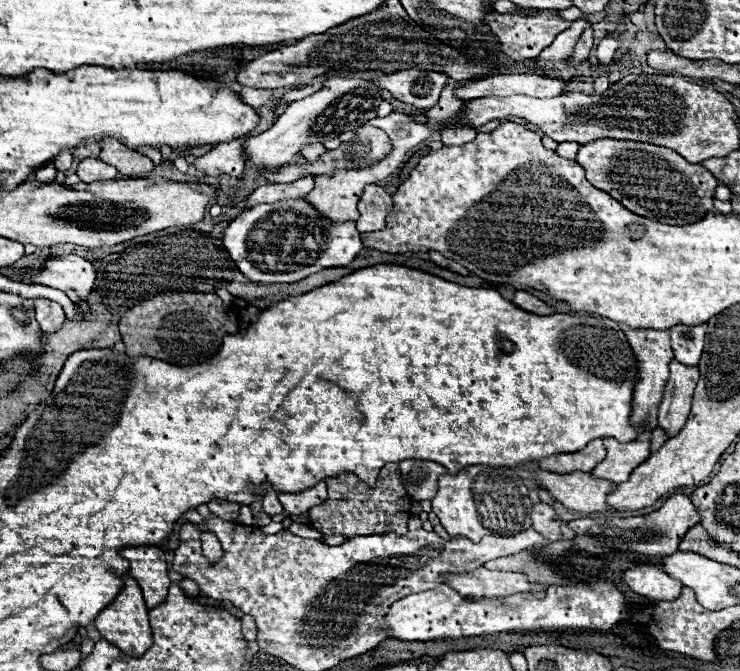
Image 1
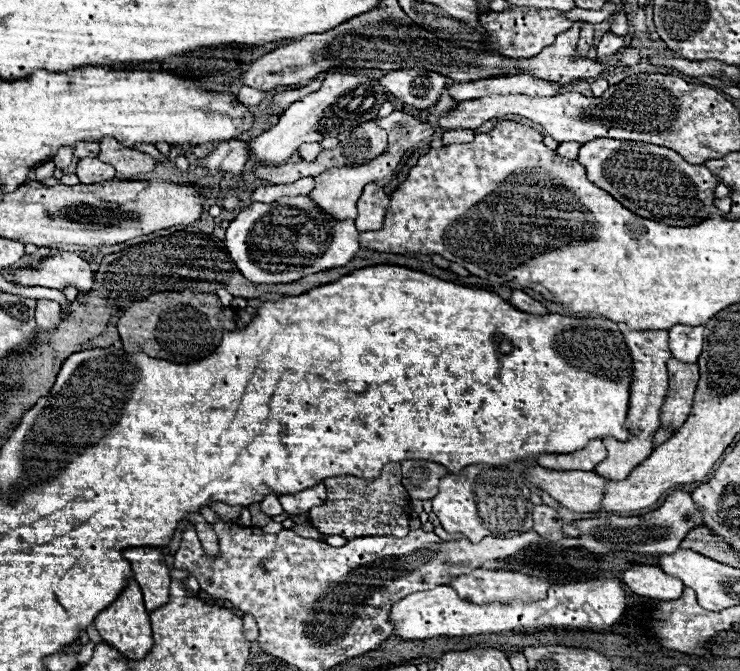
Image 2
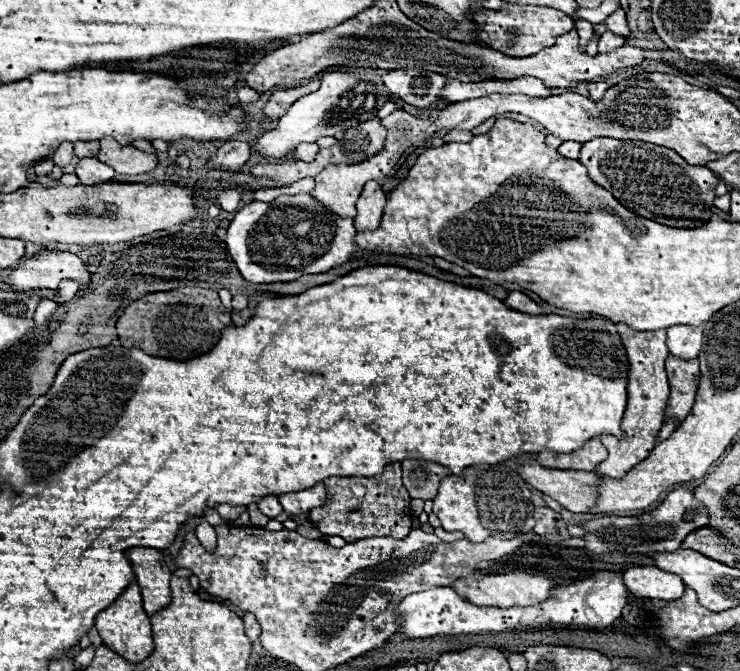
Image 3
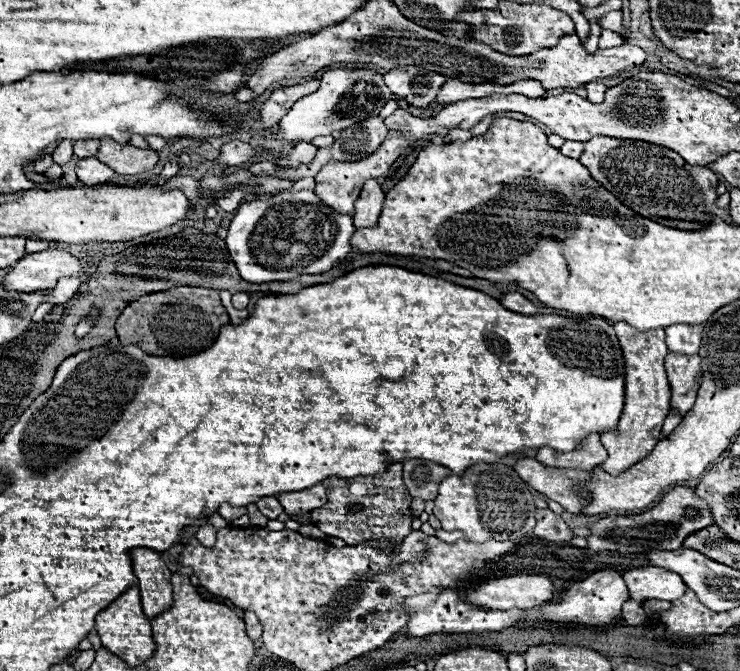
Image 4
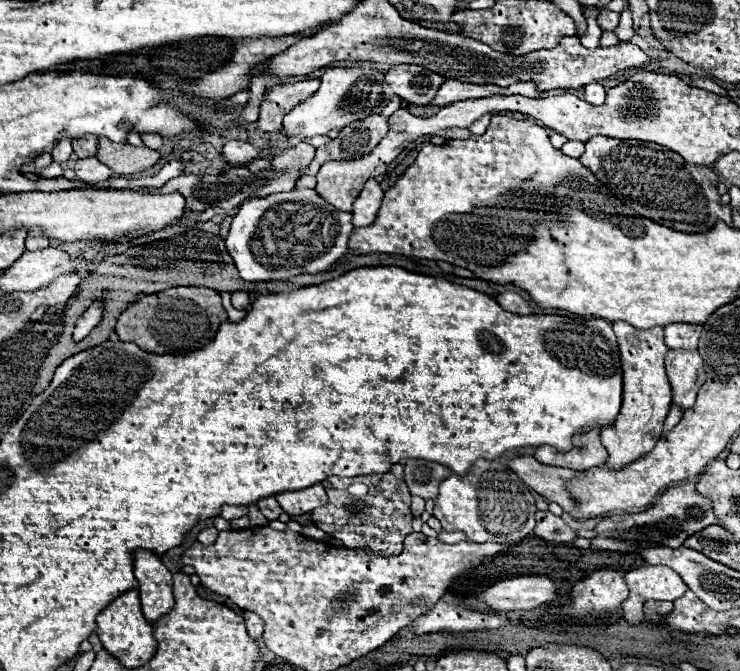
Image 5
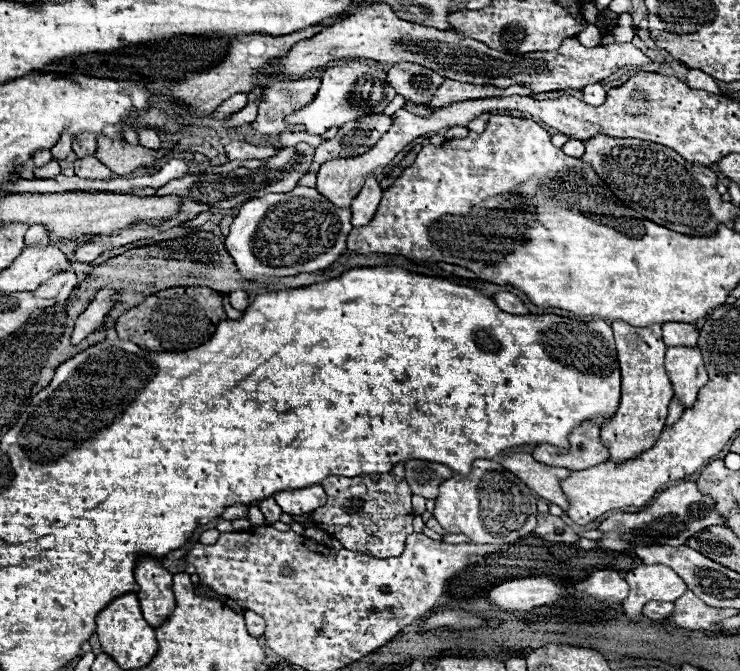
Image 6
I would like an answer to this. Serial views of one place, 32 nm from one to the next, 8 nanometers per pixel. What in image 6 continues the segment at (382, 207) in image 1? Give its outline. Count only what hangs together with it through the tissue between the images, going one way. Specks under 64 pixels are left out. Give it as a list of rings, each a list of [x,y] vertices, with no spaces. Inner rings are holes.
[[[368,178],[360,194],[352,200],[352,224],[354,226],[364,226],[372,220],[374,212],[378,210],[382,198],[382,188],[376,178]]]

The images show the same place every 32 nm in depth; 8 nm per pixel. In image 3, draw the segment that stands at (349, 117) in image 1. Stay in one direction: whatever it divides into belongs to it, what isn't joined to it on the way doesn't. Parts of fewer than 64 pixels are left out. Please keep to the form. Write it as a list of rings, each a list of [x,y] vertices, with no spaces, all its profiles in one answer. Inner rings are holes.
[[[372,70],[364,72],[326,72],[322,84],[316,92],[300,98],[290,106],[290,110],[278,120],[278,126],[266,132],[254,146],[262,158],[272,158],[272,162],[284,160],[294,146],[302,142],[316,142],[320,136],[334,136],[336,132],[348,130],[358,122],[366,122],[378,116],[378,110],[390,100],[390,92],[382,78]]]

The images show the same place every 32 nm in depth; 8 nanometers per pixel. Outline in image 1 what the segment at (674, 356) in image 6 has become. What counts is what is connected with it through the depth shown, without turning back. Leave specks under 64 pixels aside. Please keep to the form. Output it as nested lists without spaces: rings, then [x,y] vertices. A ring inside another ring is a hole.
[[[670,362],[670,378],[664,388],[664,402],[658,410],[658,424],[672,438],[686,422],[692,406],[692,394],[698,382],[698,366]]]

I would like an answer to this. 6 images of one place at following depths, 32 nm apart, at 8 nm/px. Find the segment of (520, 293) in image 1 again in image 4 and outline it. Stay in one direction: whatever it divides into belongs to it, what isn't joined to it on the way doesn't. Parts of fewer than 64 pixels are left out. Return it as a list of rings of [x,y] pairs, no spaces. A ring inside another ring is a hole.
[[[506,292],[502,298],[500,298],[500,304],[506,308],[506,310],[512,310],[512,312],[518,312],[518,314],[536,314],[538,308],[526,300],[522,294],[518,292]]]

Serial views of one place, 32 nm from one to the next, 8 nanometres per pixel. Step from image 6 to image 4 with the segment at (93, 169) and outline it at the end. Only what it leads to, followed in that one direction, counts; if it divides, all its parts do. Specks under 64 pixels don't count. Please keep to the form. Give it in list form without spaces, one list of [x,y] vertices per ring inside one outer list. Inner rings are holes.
[[[96,158],[78,160],[76,162],[76,174],[78,174],[78,180],[84,182],[86,186],[104,184],[114,176],[114,172],[108,166],[102,166],[102,162],[98,162]]]

